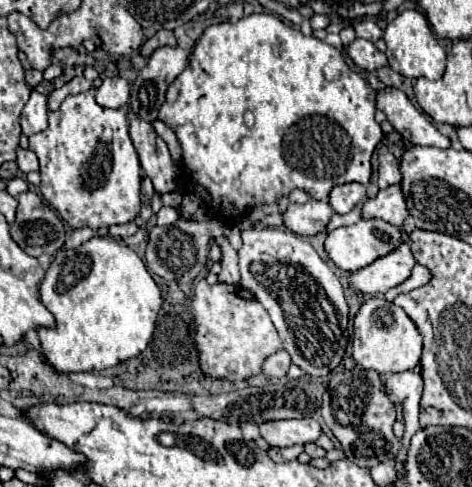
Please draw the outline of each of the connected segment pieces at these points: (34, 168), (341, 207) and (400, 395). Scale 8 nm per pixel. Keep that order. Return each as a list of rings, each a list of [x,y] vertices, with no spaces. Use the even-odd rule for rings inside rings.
[[[19,148],[17,150],[17,164],[19,164],[19,170],[23,170],[25,174],[27,172],[39,172],[39,160],[37,160],[35,152],[31,152],[31,150]]]
[[[357,182],[335,186],[335,190],[331,190],[329,198],[331,198],[329,204],[337,214],[347,214],[353,210],[355,204],[359,204],[365,198],[365,186],[357,184]]]
[[[419,368],[397,372],[397,374],[385,374],[383,376],[383,388],[393,394],[393,398],[403,406],[403,418],[405,418],[405,436],[403,446],[397,456],[395,468],[399,470],[399,458],[407,454],[407,442],[411,440],[411,434],[419,430],[419,398],[423,392],[423,378]]]

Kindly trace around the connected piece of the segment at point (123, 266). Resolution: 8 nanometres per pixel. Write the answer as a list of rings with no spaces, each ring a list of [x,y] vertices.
[[[95,236],[77,250],[59,252],[41,282],[41,302],[55,316],[55,328],[37,328],[45,362],[57,374],[105,370],[143,352],[155,330],[155,320],[161,308],[161,292],[143,260],[125,244],[113,238]]]

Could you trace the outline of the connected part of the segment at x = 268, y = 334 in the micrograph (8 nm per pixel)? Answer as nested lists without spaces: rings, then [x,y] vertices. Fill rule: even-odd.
[[[201,280],[195,286],[195,296],[189,300],[189,308],[193,310],[193,318],[197,322],[195,344],[199,350],[199,362],[203,372],[213,378],[245,380],[255,376],[261,372],[263,358],[283,348],[267,310],[255,302],[253,294],[239,286],[209,286],[205,280]]]

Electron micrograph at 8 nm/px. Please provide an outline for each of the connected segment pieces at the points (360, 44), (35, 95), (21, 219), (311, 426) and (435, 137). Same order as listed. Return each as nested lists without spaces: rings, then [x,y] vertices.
[[[355,38],[347,48],[345,48],[347,56],[363,70],[379,70],[383,66],[387,66],[387,58],[383,52],[379,52],[375,48],[373,42],[363,40],[363,38]]]
[[[31,92],[29,102],[25,104],[23,112],[21,112],[21,128],[25,136],[37,134],[41,130],[47,128],[47,98],[39,92]]]
[[[35,192],[19,194],[17,220],[11,224],[11,238],[33,258],[55,254],[65,242],[65,226]]]
[[[313,418],[299,420],[269,420],[259,424],[259,434],[277,448],[315,442],[321,436],[321,426]]]
[[[387,86],[383,90],[375,90],[375,104],[379,110],[385,112],[387,120],[393,124],[393,128],[407,138],[411,144],[419,146],[435,146],[435,148],[447,148],[449,138],[443,136],[429,120],[427,116],[411,104],[405,92],[399,88]]]

